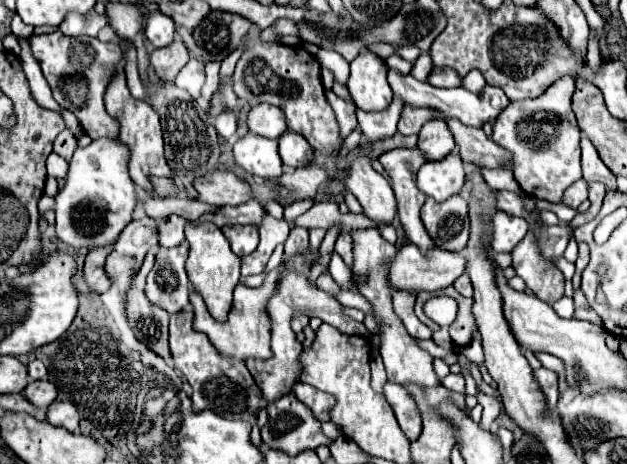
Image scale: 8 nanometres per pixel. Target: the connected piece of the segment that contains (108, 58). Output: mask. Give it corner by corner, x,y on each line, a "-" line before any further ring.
59,30
51,34
41,34
41,36
31,36
29,40
31,52
35,60
41,66
41,72
45,80
49,82
53,90
53,98
57,100
59,106
71,110
83,132
91,136
93,140
97,138
117,138
119,136
119,122
107,114
103,106
103,94
105,88
111,80
111,74
115,72
117,62
123,58
121,46
117,42
101,42
91,36
65,36

